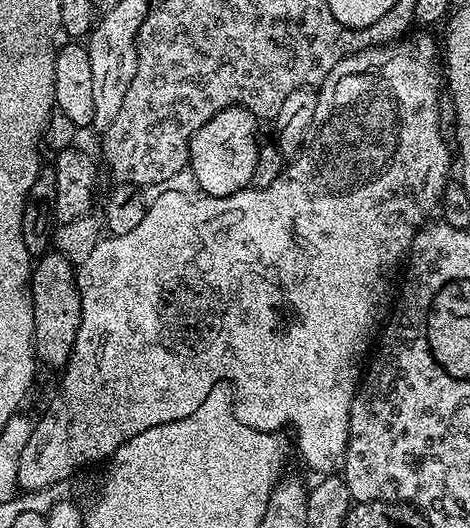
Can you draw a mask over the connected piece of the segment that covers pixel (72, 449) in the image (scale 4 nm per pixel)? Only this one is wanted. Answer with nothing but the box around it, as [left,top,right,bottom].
[17,32,453,490]

